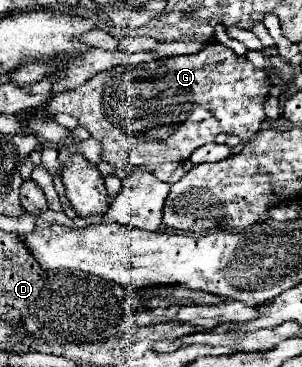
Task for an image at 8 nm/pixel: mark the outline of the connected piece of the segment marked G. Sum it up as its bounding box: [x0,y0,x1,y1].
[49,43,273,181]

